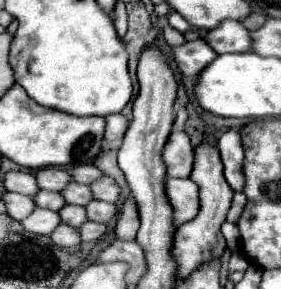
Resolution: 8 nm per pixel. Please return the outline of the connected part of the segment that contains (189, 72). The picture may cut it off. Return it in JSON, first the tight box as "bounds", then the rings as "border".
{"bounds":[169,38,217,78],"border":[[[201,38],[193,42],[185,42],[181,46],[171,46],[169,54],[179,66],[181,74],[187,78],[195,78],[217,56]]]}

